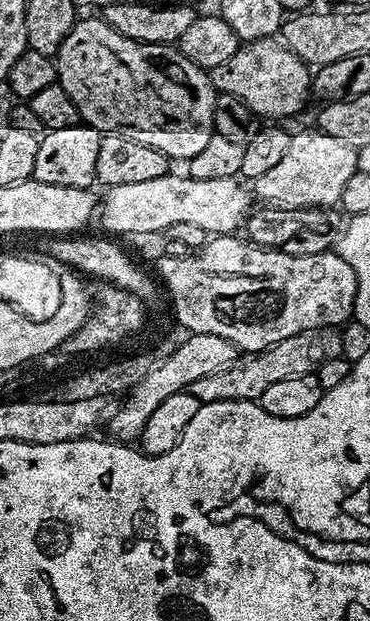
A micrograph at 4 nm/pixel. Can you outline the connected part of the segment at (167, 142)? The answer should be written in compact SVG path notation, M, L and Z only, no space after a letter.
M101 17L86 18L75 21L72 32L68 32L68 36L64 40L64 44L58 50L56 55L56 65L58 67L58 82L68 92L68 96L72 96L72 100L76 104L81 121L87 126L94 127L99 132L117 132L125 138L136 140L140 144L148 144L148 148L156 148L160 152L164 152L166 157L171 160L188 160L192 156L196 156L196 152L201 152L208 144L208 140L214 135L214 100L216 91L214 85L210 82L210 76L207 71L202 70L196 64L192 64L192 60L188 60L182 54L182 51L170 44L159 44L157 42L137 42L128 36L124 36L120 32L116 32Z

